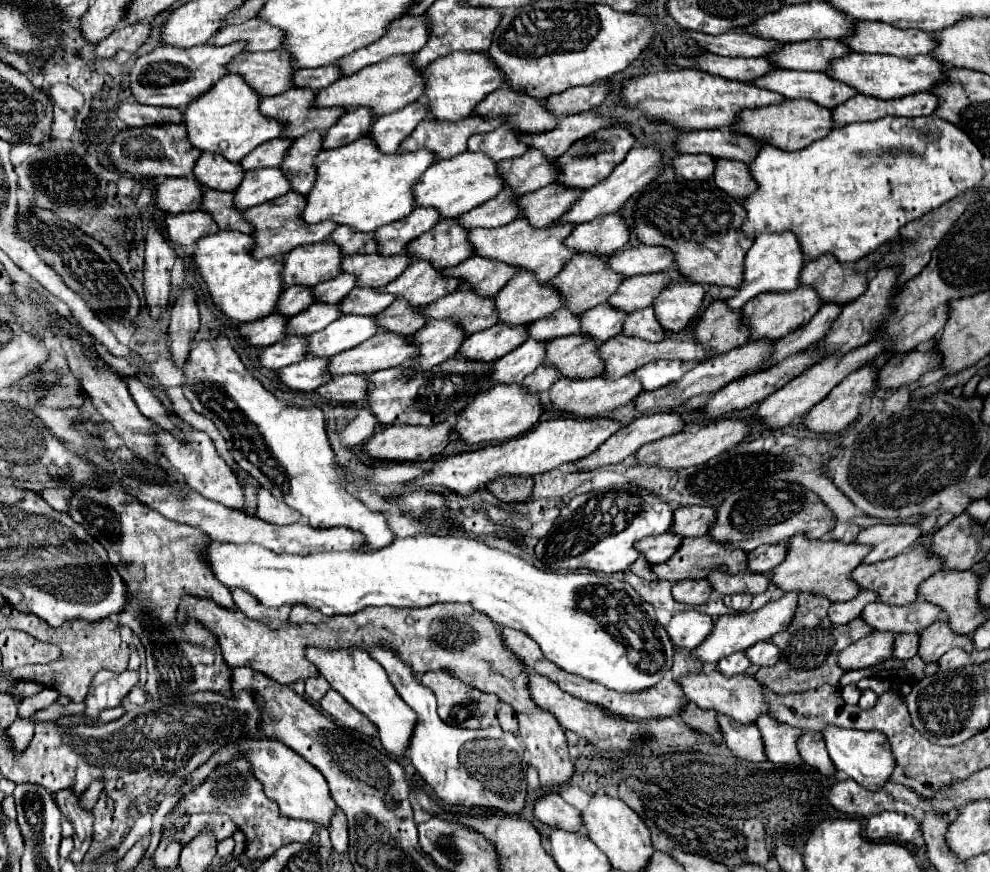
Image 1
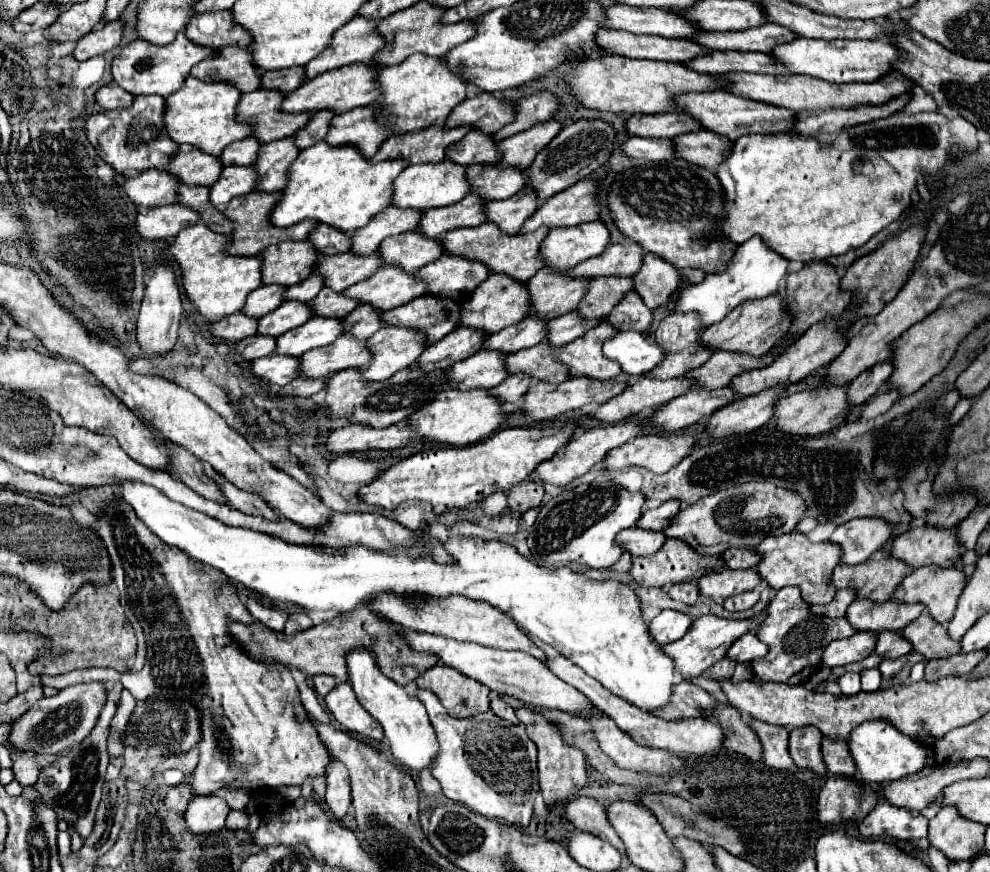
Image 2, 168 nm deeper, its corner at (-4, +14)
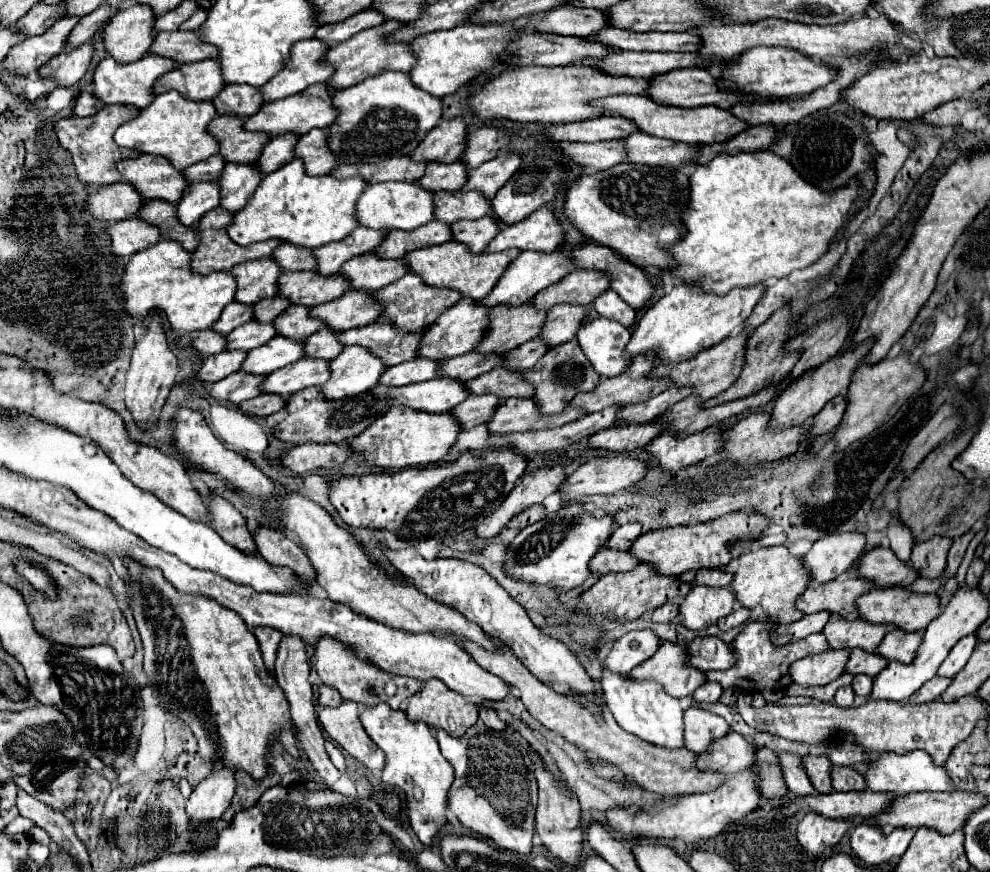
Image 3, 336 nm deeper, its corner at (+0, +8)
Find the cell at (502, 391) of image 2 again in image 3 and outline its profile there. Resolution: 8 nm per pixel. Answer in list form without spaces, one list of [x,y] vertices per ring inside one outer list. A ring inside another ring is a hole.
[[[481,394],[481,396],[469,396],[459,408],[453,408],[455,416],[459,416],[459,422],[463,424],[463,430],[469,430],[477,424],[489,422],[499,406],[499,398],[495,394]]]

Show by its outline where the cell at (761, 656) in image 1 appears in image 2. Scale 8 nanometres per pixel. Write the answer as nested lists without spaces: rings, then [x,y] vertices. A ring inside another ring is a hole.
[[[747,632],[731,644],[725,658],[731,658],[737,664],[741,664],[741,662],[749,662],[753,658],[759,658],[763,654],[767,654],[767,646],[753,632]]]

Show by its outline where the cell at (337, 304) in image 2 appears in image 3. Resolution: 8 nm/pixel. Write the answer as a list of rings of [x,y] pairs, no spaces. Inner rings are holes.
[[[291,304],[273,324],[277,328],[277,334],[295,340],[307,340],[311,334],[325,326],[323,320],[311,316],[311,308],[299,304]]]

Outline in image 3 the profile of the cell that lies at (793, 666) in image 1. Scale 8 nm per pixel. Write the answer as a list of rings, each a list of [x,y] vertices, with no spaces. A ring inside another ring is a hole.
[[[765,618],[765,620],[755,620],[745,624],[745,628],[739,632],[739,636],[733,640],[733,648],[739,656],[733,668],[723,670],[723,672],[707,672],[707,680],[719,680],[723,688],[743,688],[743,690],[785,690],[791,684],[789,676],[789,666],[805,656],[823,652],[829,648],[829,642],[823,632],[811,634],[809,638],[803,638],[799,642],[789,642],[783,646],[775,646],[771,642],[771,632],[779,626],[777,620]]]

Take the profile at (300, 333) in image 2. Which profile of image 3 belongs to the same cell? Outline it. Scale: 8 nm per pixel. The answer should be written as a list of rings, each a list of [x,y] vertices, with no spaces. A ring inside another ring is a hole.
[[[275,336],[267,344],[247,352],[247,364],[243,364],[245,372],[251,374],[271,374],[291,362],[297,362],[305,356],[305,342]]]

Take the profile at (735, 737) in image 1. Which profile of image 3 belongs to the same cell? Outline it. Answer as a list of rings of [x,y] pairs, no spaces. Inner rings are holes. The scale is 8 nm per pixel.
[[[775,752],[775,756],[779,760],[779,768],[787,784],[787,790],[797,796],[813,794],[813,786],[805,774],[805,768],[801,766],[801,758],[791,752]]]

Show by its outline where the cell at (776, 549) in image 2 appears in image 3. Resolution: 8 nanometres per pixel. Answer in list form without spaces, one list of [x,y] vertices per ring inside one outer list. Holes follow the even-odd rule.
[[[769,546],[769,548],[759,548],[755,552],[747,552],[731,560],[731,564],[727,564],[725,570],[735,574],[731,588],[741,606],[755,608],[759,604],[763,606],[769,618],[775,618],[781,624],[803,618],[803,612],[795,608],[795,600],[811,586],[811,574],[809,568],[803,564],[803,560],[793,556],[787,550],[787,546]]]

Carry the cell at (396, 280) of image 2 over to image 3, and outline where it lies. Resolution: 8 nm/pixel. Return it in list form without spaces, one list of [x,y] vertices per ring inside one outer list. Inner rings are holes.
[[[347,290],[343,296],[311,310],[311,314],[321,318],[325,326],[339,332],[371,324],[381,316],[381,312],[383,304],[379,304],[379,300],[375,300],[375,296],[367,290]]]

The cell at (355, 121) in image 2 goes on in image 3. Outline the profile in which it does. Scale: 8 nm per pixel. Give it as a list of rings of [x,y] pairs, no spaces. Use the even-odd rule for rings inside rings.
[[[315,128],[307,134],[303,134],[295,146],[295,158],[307,160],[307,174],[309,176],[319,176],[319,174],[331,174],[339,160],[327,148],[327,132],[329,128]]]

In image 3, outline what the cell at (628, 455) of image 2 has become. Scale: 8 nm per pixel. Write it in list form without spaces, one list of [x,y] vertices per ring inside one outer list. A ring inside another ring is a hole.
[[[627,454],[599,456],[581,464],[567,476],[561,492],[565,500],[577,500],[585,494],[613,494],[635,486],[649,472],[647,462]]]

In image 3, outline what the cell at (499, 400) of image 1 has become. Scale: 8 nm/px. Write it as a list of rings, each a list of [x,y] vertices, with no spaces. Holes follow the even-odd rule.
[[[391,406],[383,416],[379,416],[367,432],[359,434],[349,446],[363,454],[369,466],[381,468],[407,468],[407,466],[425,466],[443,460],[451,446],[455,444],[461,432],[461,424],[451,412],[425,412],[425,410],[411,410],[405,406]]]

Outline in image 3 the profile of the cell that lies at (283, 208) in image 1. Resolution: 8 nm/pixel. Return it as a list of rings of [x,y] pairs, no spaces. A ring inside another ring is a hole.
[[[215,208],[211,212],[207,212],[207,216],[203,216],[203,220],[199,222],[197,230],[199,230],[199,236],[201,236],[201,244],[199,248],[193,252],[193,262],[191,262],[191,268],[199,274],[209,274],[209,272],[215,272],[215,270],[231,270],[233,266],[241,264],[241,262],[247,262],[247,260],[259,260],[259,258],[265,258],[265,256],[271,256],[273,250],[283,244],[281,240],[265,240],[265,242],[259,242],[259,244],[249,244],[249,246],[239,246],[235,244],[229,234],[227,234],[227,224],[233,222],[233,212],[227,212],[225,208]]]

